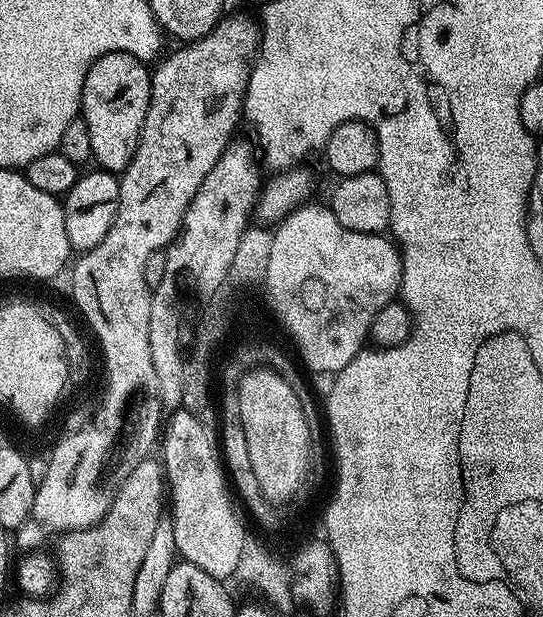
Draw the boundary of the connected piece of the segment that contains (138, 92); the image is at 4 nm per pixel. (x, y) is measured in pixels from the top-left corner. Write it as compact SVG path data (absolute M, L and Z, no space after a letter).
M123 51L100 57L88 69L82 86L80 118L88 125L92 159L101 170L121 173L132 161L150 104L150 76L147 64Z

